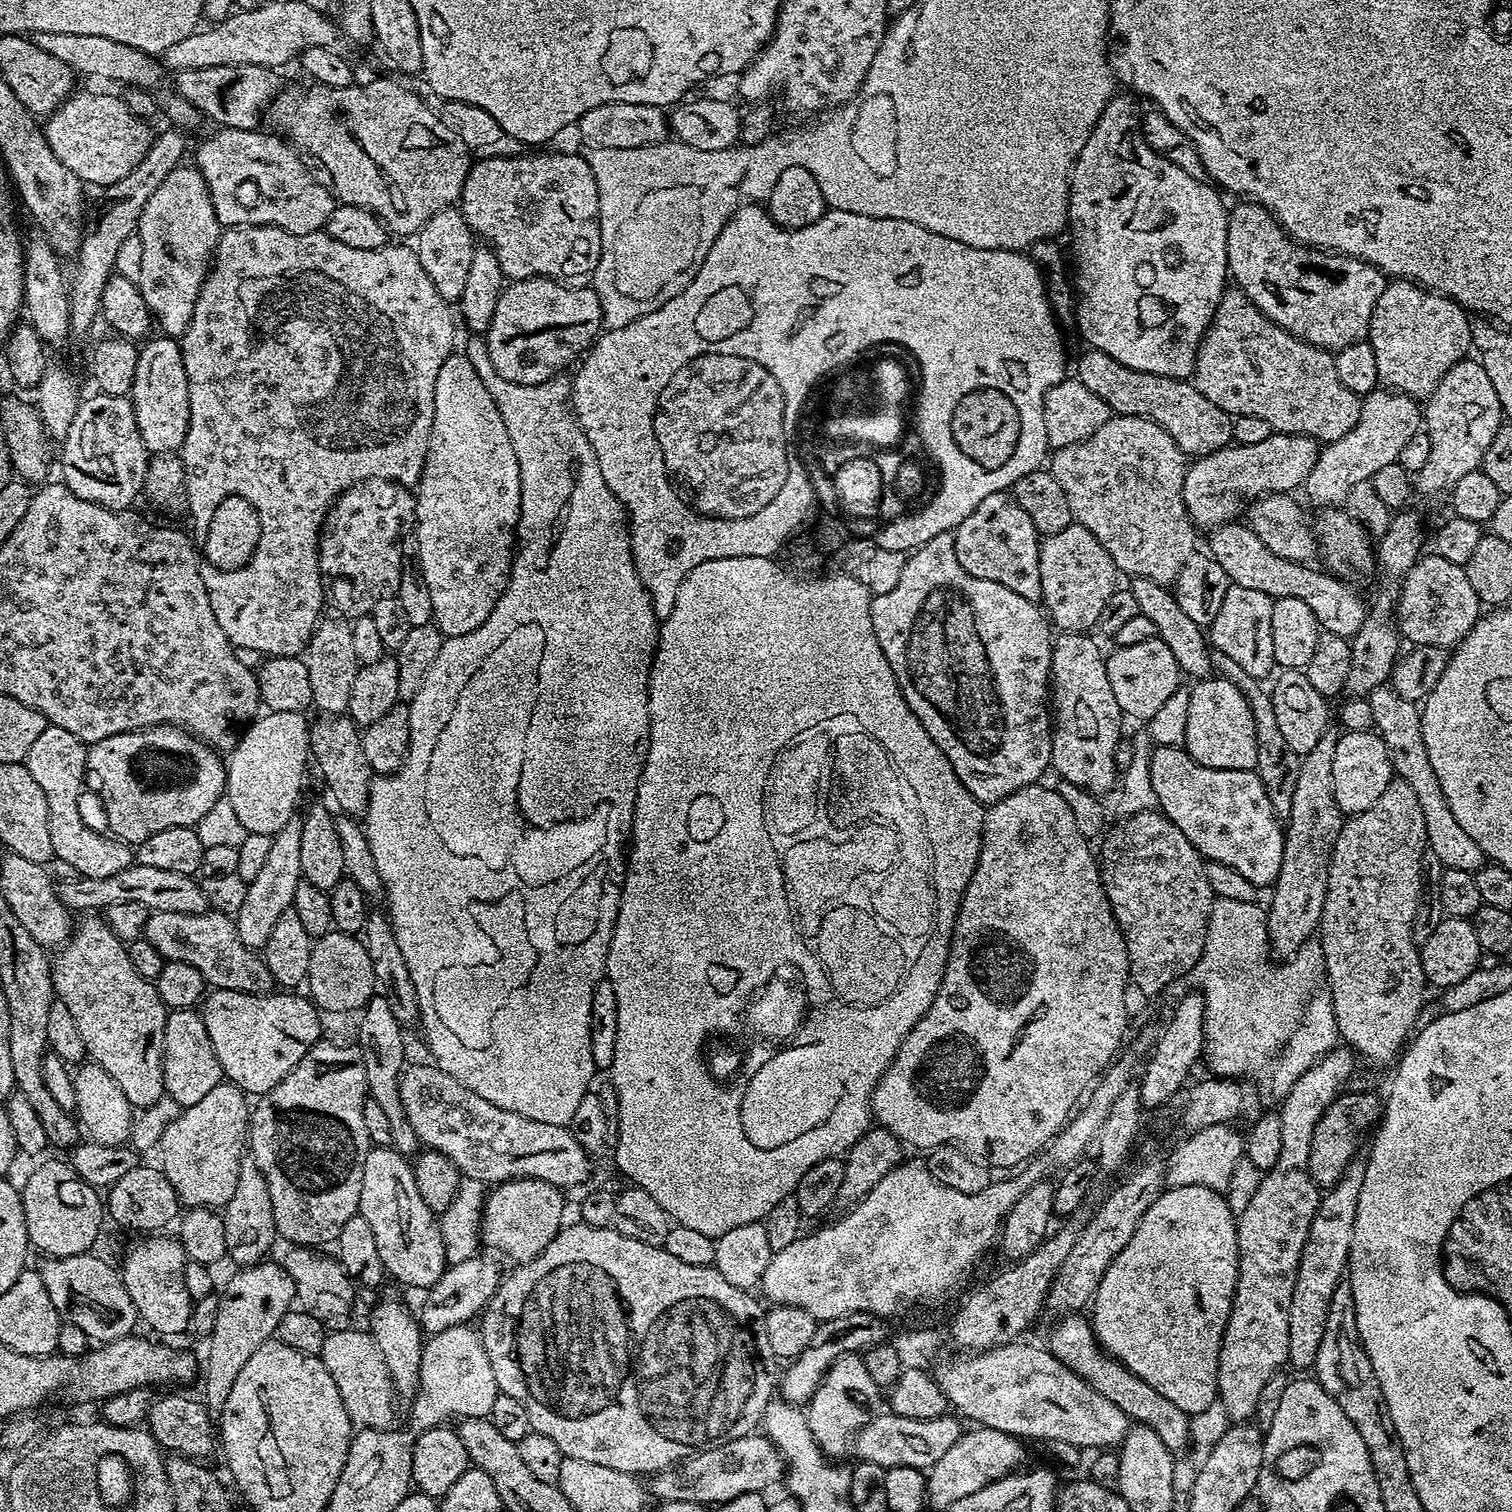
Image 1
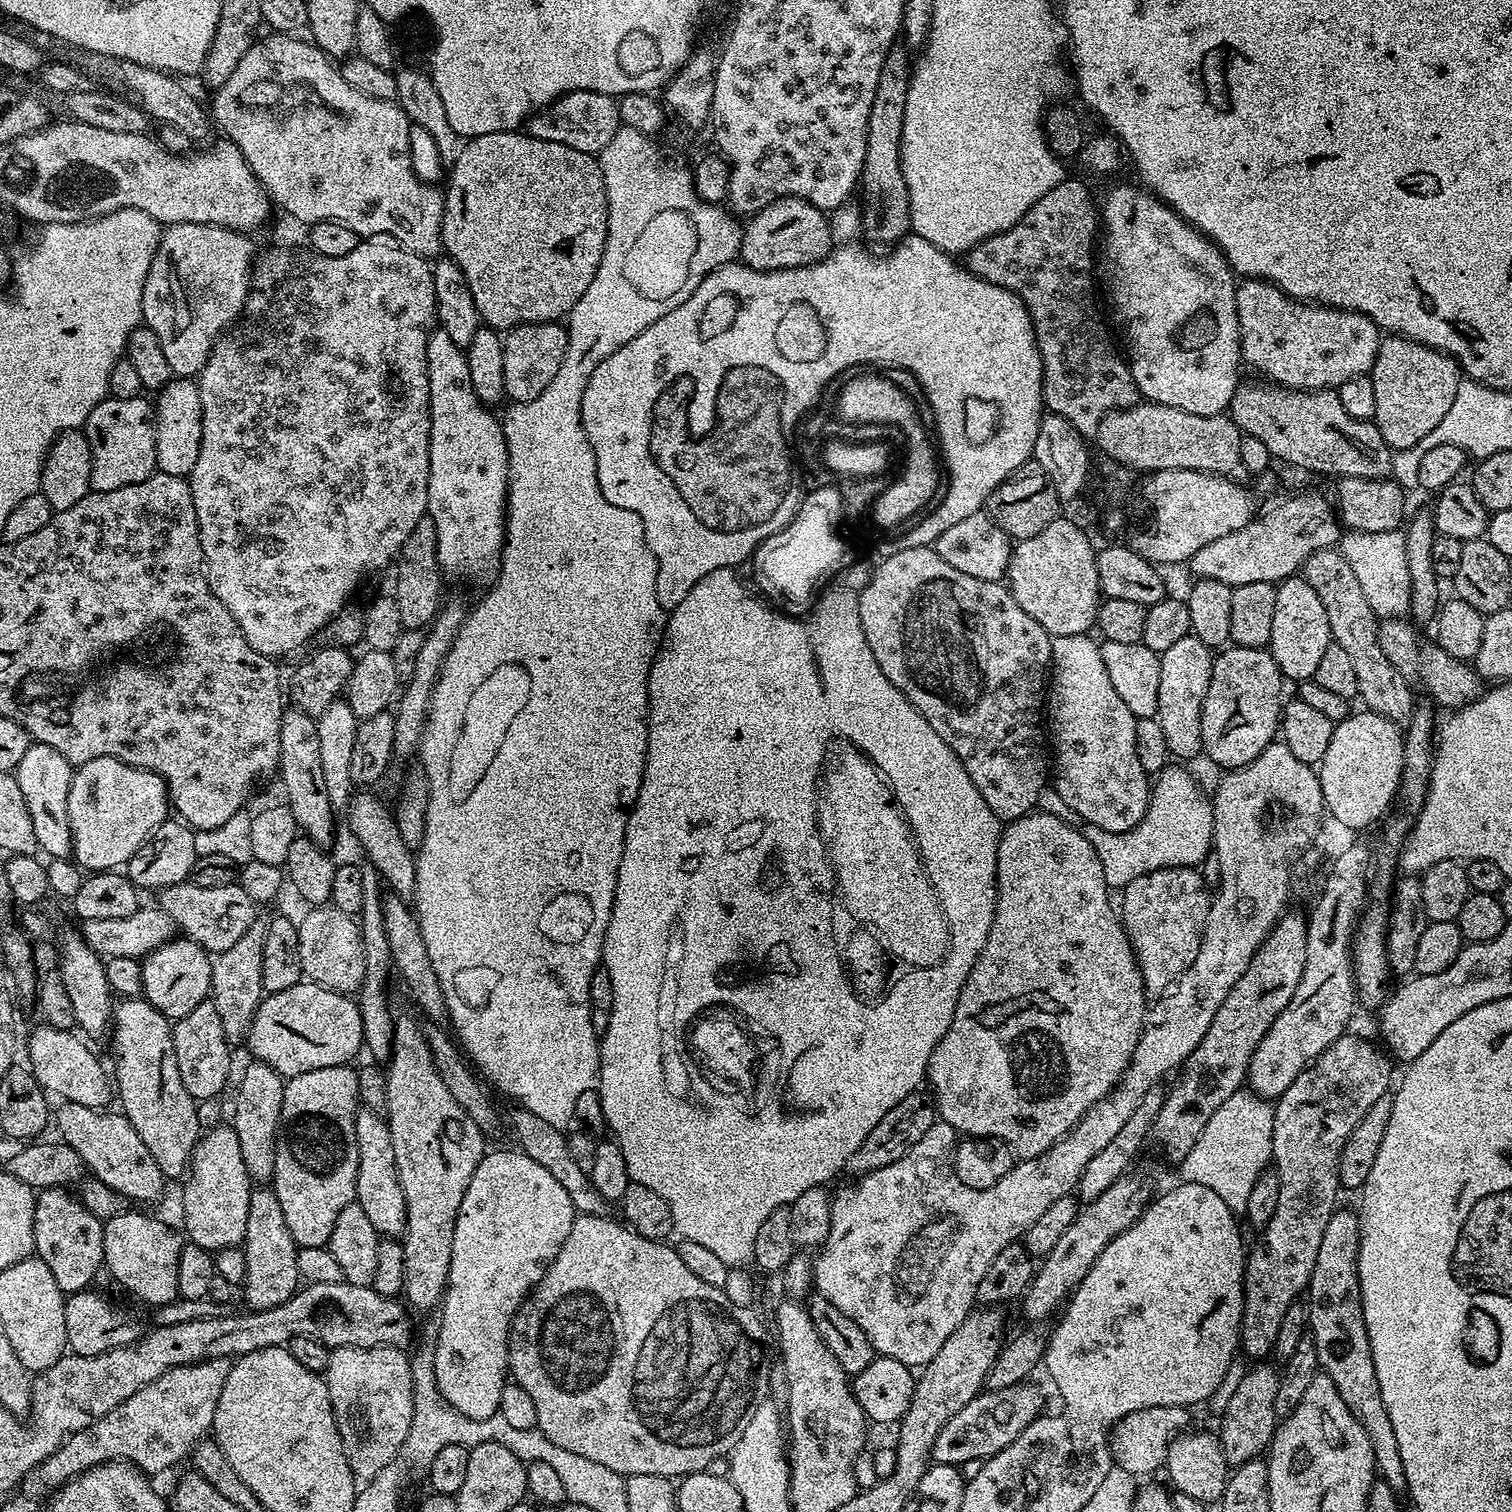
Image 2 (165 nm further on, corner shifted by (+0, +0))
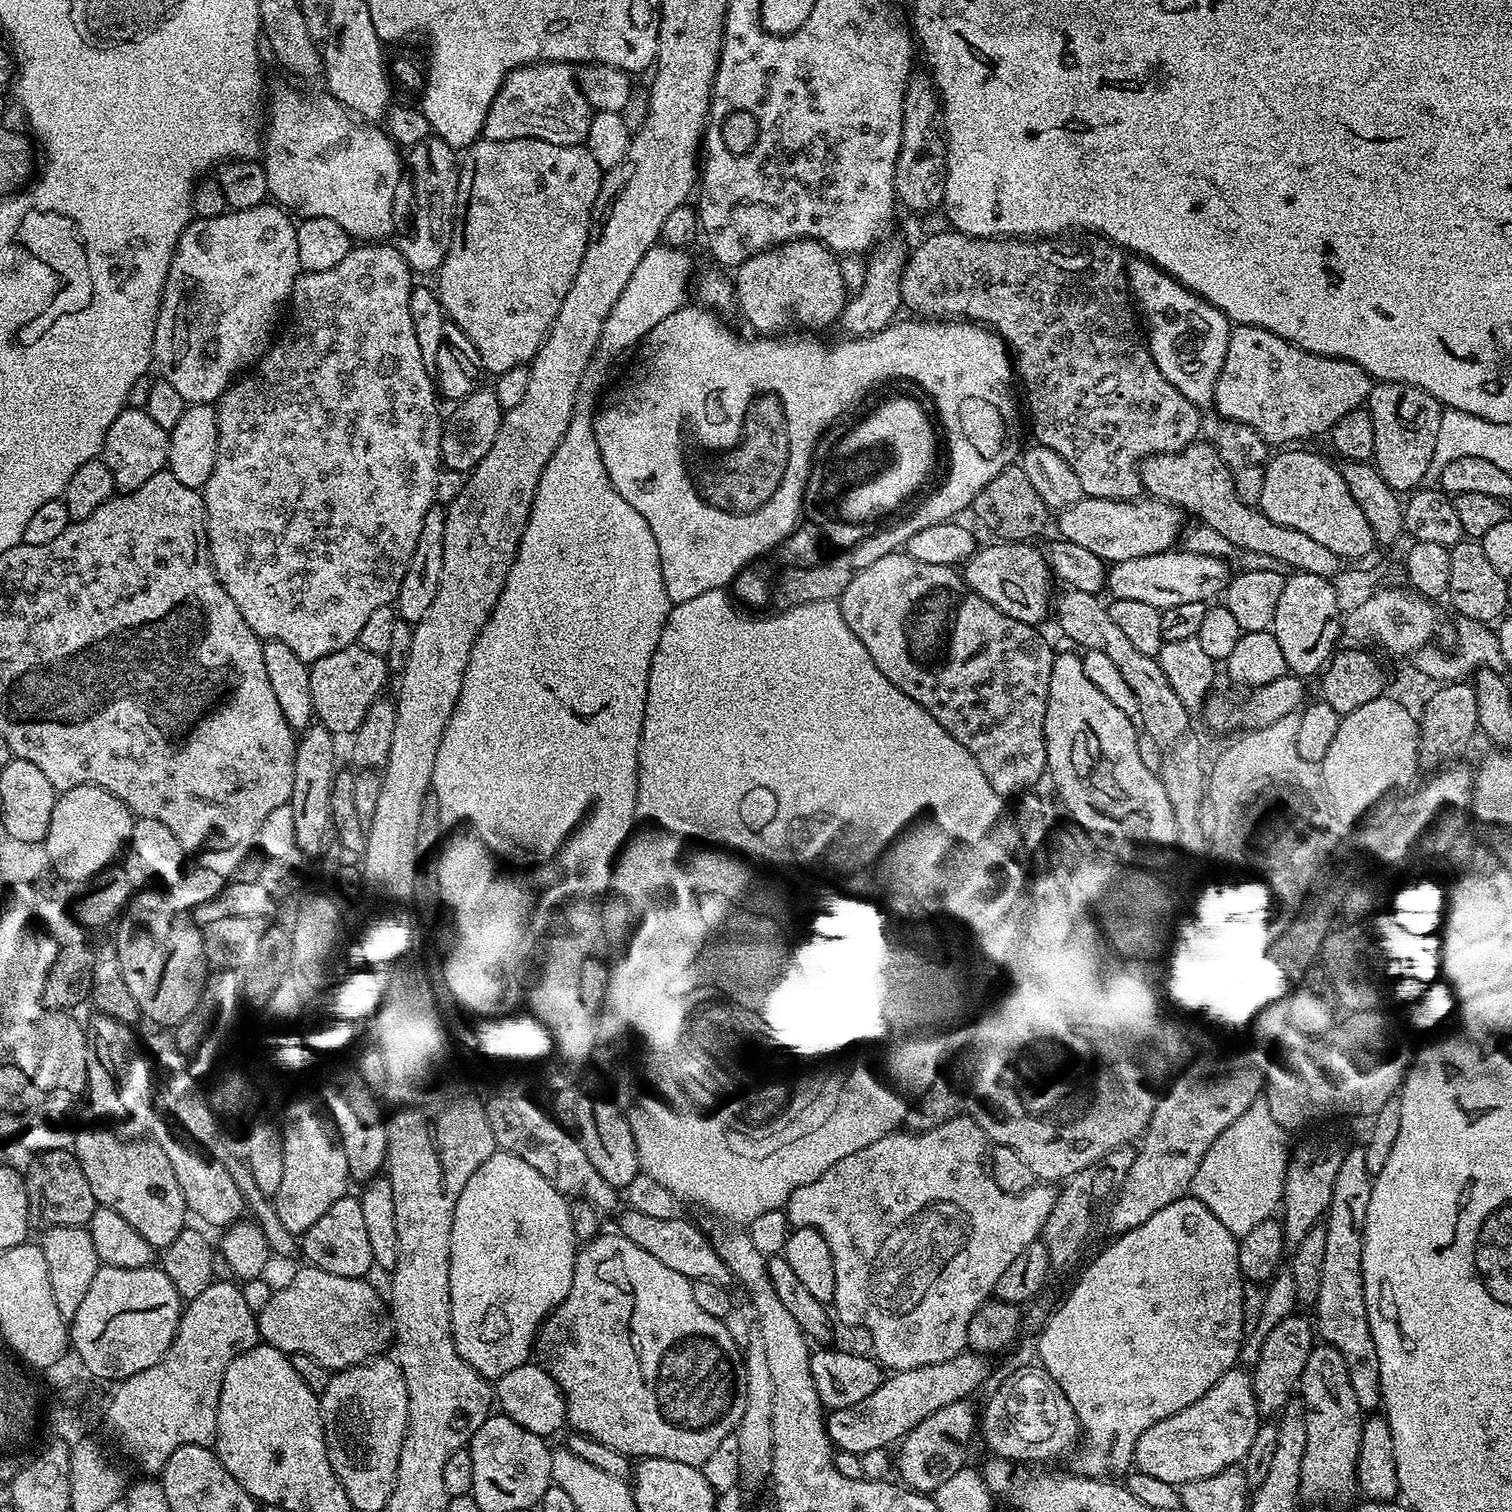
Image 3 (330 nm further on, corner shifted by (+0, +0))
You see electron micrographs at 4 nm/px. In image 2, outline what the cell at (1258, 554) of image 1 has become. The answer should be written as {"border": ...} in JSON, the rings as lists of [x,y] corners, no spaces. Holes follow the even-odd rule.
{"border":[[[1384,618],[1379,621],[1380,645],[1386,658],[1390,658],[1394,665],[1394,670],[1398,670],[1398,674],[1402,674],[1402,678],[1413,689],[1421,688],[1433,705],[1440,707],[1441,704],[1447,710],[1455,710],[1471,704],[1482,692],[1482,681],[1475,667],[1446,654],[1446,650],[1442,650],[1431,639],[1423,640],[1415,630],[1404,618]]]}

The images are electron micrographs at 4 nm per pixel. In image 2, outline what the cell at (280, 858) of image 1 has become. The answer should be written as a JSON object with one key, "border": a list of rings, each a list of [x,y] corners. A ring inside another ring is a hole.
{"border":[[[249,926],[224,952],[215,953],[212,960],[212,986],[210,999],[222,1018],[222,1030],[229,1045],[243,1041],[252,1027],[252,1015],[265,995],[262,982],[262,954],[264,953],[264,928]]]}

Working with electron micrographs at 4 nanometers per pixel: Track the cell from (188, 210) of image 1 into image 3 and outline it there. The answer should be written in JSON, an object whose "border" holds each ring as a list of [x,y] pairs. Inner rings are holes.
{"border":[[[265,202],[246,210],[227,210],[221,213],[220,216],[193,219],[192,223],[186,226],[184,233],[178,238],[176,249],[170,262],[170,270],[166,274],[166,286],[162,294],[160,313],[158,314],[158,322],[154,330],[152,355],[155,367],[157,369],[160,367],[159,375],[166,382],[170,382],[170,386],[174,386],[174,390],[178,390],[178,394],[182,394],[182,398],[188,404],[215,405],[220,397],[223,396],[225,390],[228,389],[228,385],[233,383],[237,373],[255,365],[256,361],[268,351],[274,339],[272,327],[276,324],[276,315],[280,312],[280,303],[283,300],[285,303],[291,297],[296,277],[301,275],[302,272],[298,262],[296,224],[287,215],[291,216],[283,207],[277,206],[272,202]]]}

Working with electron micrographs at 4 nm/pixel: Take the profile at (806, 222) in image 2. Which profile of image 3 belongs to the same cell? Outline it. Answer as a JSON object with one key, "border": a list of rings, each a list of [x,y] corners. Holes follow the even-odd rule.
{"border":[[[787,240],[774,248],[768,248],[742,262],[735,269],[734,300],[740,304],[740,312],[748,319],[748,324],[760,334],[772,334],[777,330],[788,330],[791,324],[805,324],[805,329],[820,330],[827,324],[835,325],[840,319],[840,311],[846,303],[846,289],[842,282],[837,253],[832,252],[817,240]]]}

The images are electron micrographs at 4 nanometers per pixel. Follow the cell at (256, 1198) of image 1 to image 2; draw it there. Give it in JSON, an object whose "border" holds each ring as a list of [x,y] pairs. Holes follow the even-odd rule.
{"border":[[[252,1062],[241,1074],[240,1085],[236,1088],[236,1105],[232,1108],[230,1126],[236,1131],[238,1146],[242,1150],[242,1162],[246,1162],[248,1175],[256,1182],[268,1182],[273,1177],[276,1131],[280,1129],[285,1083],[285,1077],[276,1073],[270,1065]]]}

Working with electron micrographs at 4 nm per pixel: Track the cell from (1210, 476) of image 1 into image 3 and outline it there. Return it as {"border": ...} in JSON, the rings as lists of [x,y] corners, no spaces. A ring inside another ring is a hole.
{"border":[[[1084,496],[1069,508],[1059,509],[1057,516],[1054,528],[1056,524],[1059,539],[1075,542],[1110,564],[1165,552],[1179,541],[1184,530],[1183,511],[1157,498],[1112,500]]]}

